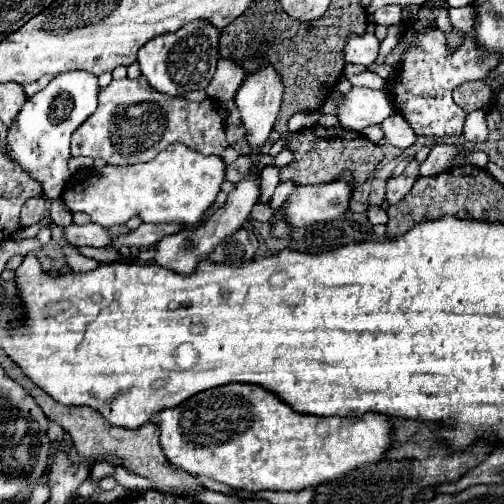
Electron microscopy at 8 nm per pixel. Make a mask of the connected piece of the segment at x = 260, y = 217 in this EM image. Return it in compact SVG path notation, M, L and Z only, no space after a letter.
M258 202L258 204L254 206L254 210L252 210L252 218L258 220L258 222L272 222L272 218L274 218L272 212L274 212L274 210L272 210L270 206Z

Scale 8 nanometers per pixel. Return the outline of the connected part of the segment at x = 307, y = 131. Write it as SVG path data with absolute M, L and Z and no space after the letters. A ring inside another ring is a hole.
M340 126L302 128L294 134L288 134L286 140L288 140L286 148L294 154L294 160L288 166L280 168L280 182L290 180L294 184L320 184L324 180L338 180L342 172L350 172L352 174L350 186L356 188L358 184L366 182L374 168L384 160L384 150L380 144L366 140L360 132L352 132Z

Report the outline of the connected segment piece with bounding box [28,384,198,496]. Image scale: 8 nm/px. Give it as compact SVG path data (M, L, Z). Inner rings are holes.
M28 384L30 394L34 396L34 400L42 406L44 414L48 416L48 420L60 424L64 428L66 434L70 434L76 450L86 458L86 460L96 460L96 456L100 454L116 454L124 460L124 468L136 472L138 476L148 478L150 482L156 482L160 486L160 492L172 492L172 494L184 494L182 490L192 490L198 488L198 482L194 476L190 474L180 474L178 468L174 468L168 458L164 456L160 442L158 442L158 426L154 424L144 424L136 430L130 428L122 428L122 426L112 426L108 424L108 420L104 420L96 410L92 408L84 408L84 406L62 406L60 402L52 400L48 394L44 394L38 386Z

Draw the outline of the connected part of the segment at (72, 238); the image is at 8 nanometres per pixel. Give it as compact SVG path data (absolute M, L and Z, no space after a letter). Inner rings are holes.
M70 224L70 226L66 226L66 238L76 248L80 248L80 246L106 248L112 242L110 230L104 226L98 226L98 224L86 224L86 226Z

